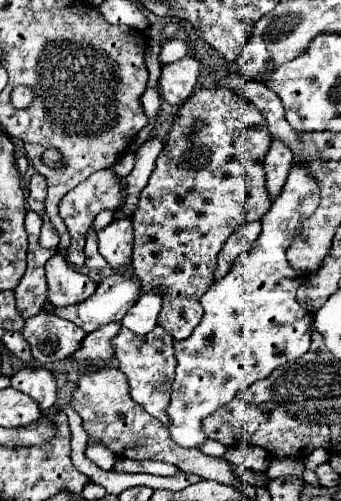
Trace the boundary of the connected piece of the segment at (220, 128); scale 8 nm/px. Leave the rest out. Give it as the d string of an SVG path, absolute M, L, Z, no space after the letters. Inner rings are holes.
M201 88L193 92L175 114L167 144L157 158L149 184L139 196L139 208L133 214L133 272L141 282L141 294L161 290L163 308L159 312L157 324L175 340L189 338L195 326L201 322L203 308L199 298L213 282L217 254L221 252L221 246L227 242L229 234L233 234L241 222L261 220L261 216L271 208L263 172L263 160L269 146L269 128L265 126L261 112L253 104L237 98L237 94L229 88ZM195 122L203 122L203 126L193 130Z

